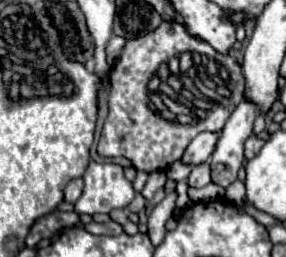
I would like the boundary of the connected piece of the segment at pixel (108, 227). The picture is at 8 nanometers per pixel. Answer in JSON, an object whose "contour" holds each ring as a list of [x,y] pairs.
{"contour":[[[90,222],[90,224],[86,224],[84,226],[88,232],[92,232],[92,234],[104,234],[104,236],[118,236],[118,234],[122,234],[124,230],[122,230],[122,226],[120,224],[116,224],[116,222],[104,222],[104,224],[96,224],[96,222]]]}

